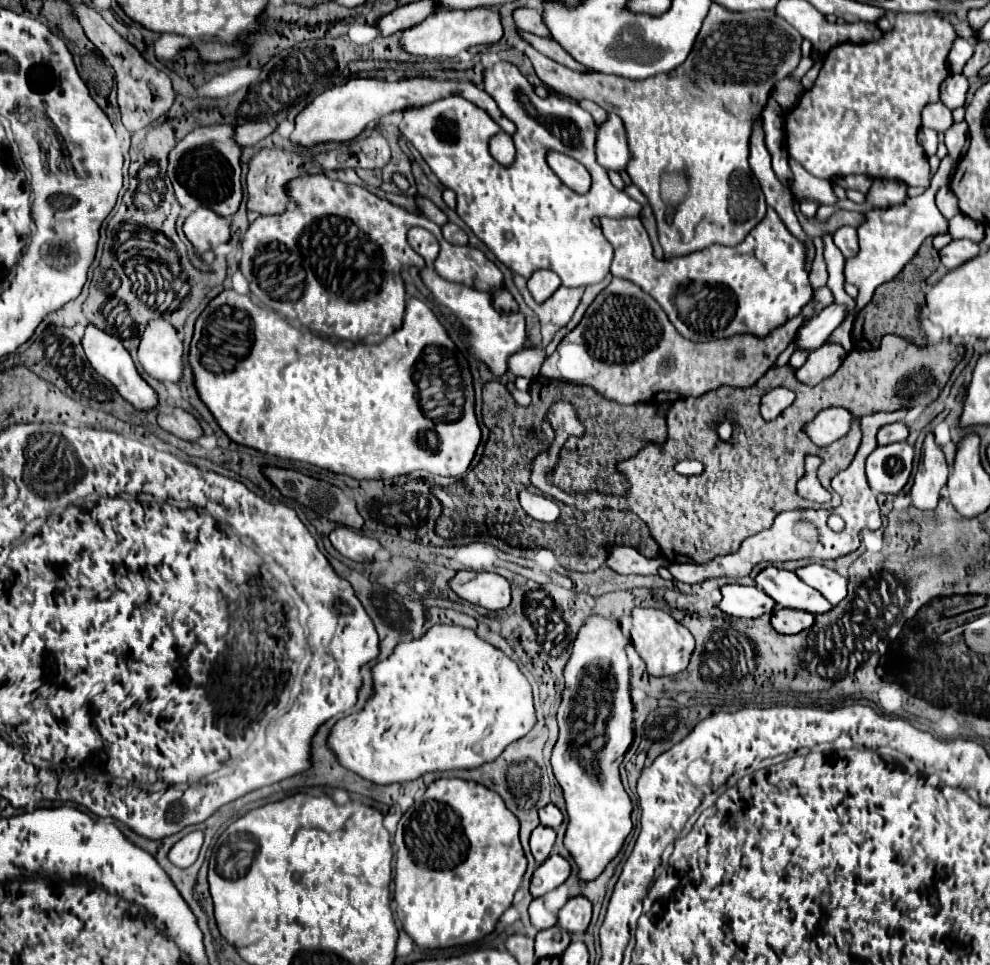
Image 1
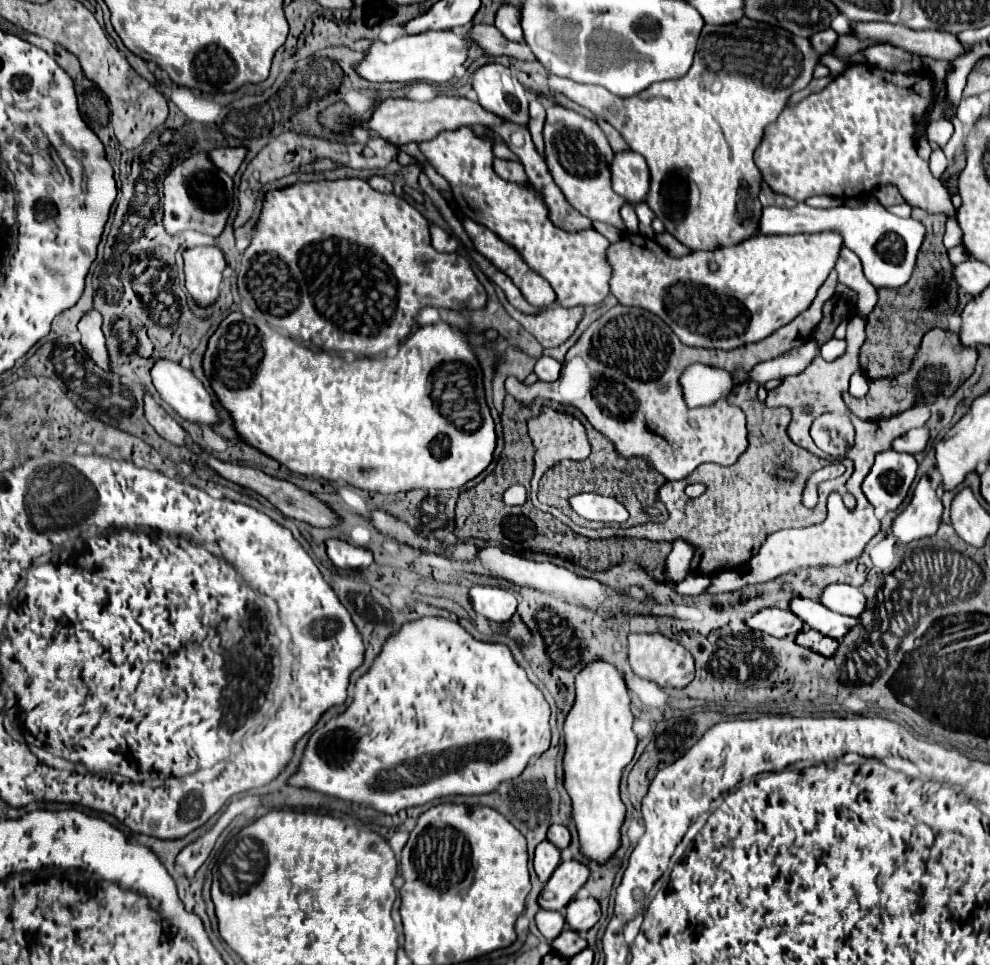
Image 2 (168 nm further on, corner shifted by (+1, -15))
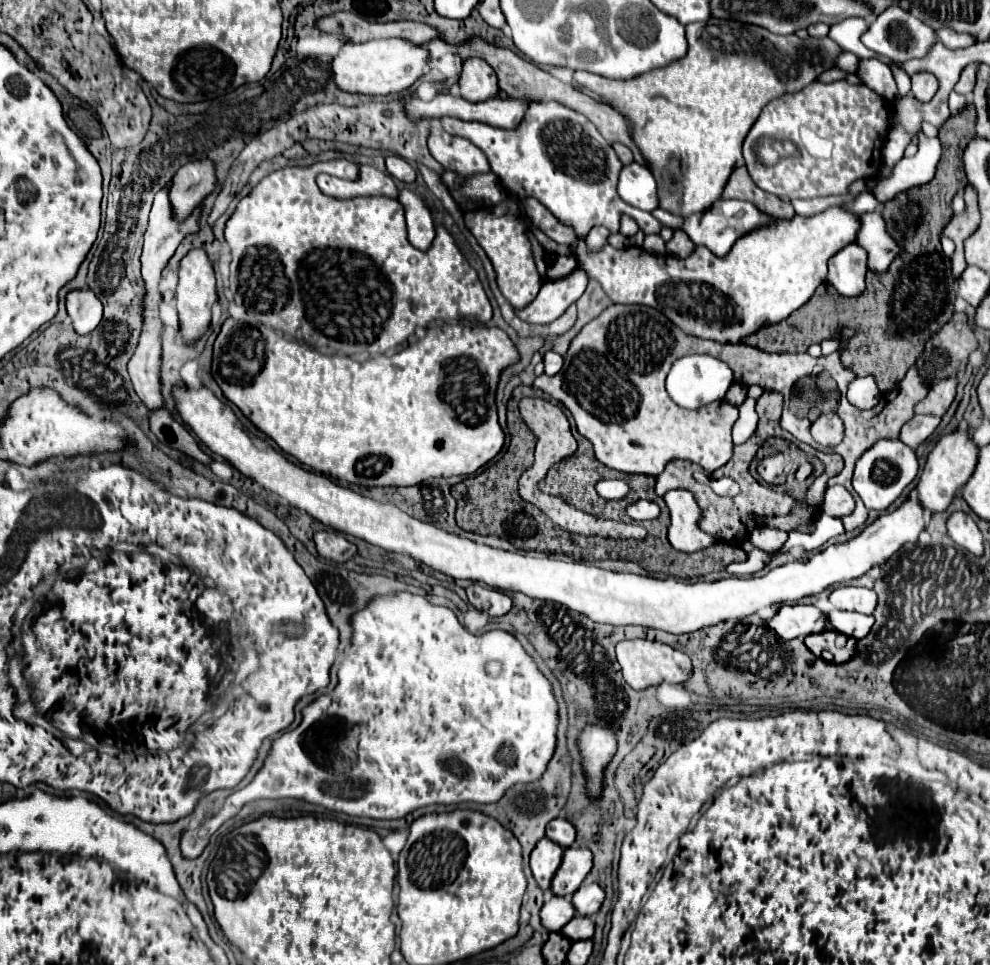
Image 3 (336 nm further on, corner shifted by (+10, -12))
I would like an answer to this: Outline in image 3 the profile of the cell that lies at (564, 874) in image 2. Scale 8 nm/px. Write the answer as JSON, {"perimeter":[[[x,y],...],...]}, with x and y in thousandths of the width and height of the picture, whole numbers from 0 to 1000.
{"perimeter":[[[574,878],[570,882],[568,896],[558,913],[558,925],[578,927],[580,923],[584,923],[596,901],[598,901],[598,882]]]}

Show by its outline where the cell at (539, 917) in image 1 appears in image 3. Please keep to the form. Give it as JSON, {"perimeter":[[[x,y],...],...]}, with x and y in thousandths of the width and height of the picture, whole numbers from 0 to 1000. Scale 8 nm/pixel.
{"perimeter":[[[558,927],[545,942],[547,959],[554,965],[566,965],[580,948],[582,948],[582,940],[578,938],[578,930]]]}

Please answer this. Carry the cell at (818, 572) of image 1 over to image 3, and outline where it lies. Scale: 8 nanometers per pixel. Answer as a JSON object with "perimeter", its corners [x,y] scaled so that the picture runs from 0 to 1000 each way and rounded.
{"perimeter":[[[846,608],[838,617],[838,625],[844,631],[853,633],[867,633],[867,635],[883,635],[887,627],[887,617],[883,610],[873,608]]]}

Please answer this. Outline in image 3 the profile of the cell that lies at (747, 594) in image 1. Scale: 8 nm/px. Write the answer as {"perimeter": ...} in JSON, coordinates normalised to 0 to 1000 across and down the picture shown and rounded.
{"perimeter":[[[790,627],[788,633],[776,641],[776,648],[790,662],[804,662],[834,654],[836,639],[822,627]]]}

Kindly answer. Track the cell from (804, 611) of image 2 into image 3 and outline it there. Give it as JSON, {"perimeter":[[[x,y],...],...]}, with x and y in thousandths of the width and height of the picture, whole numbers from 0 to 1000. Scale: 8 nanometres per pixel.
{"perimeter":[[[840,633],[838,637],[838,652],[851,654],[859,660],[875,660],[883,648],[883,637],[871,637],[863,633]]]}

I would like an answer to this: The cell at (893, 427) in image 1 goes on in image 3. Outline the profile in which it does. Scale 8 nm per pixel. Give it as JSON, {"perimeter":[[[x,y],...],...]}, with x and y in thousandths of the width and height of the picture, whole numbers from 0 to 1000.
{"perimeter":[[[939,428],[937,430],[923,430],[923,434],[911,442],[909,455],[915,461],[919,461],[921,465],[925,465],[929,459],[933,459],[945,447],[949,436],[952,436],[952,432],[939,430]]]}

